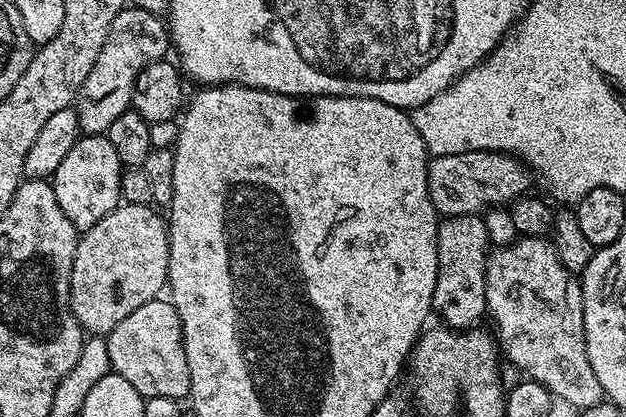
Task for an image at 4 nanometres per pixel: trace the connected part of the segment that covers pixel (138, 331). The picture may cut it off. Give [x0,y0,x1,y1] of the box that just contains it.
[105,299,191,401]

